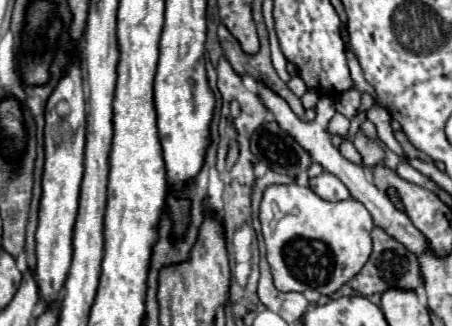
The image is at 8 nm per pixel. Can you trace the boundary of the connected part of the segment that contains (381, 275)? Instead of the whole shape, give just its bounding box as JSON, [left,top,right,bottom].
[350,228,422,296]

